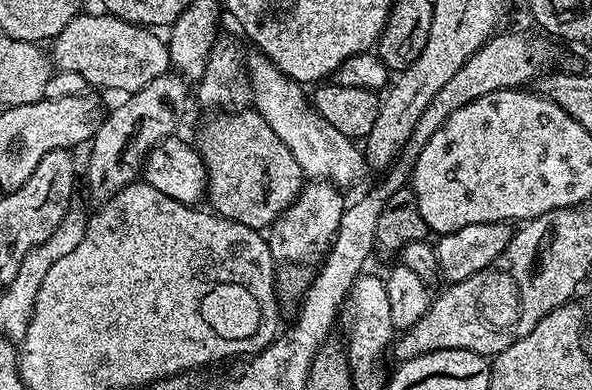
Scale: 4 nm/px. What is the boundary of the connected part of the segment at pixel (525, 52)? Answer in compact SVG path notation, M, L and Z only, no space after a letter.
M504 31L491 35L490 40L467 59L424 109L420 119L416 121L416 129L412 129L406 142L407 148L414 147L412 151L415 156L424 153L424 145L428 145L432 133L436 133L436 129L440 129L440 125L444 125L444 121L456 109L463 108L477 97L488 93L523 88L529 84L526 83L529 79L530 82L537 80L538 76L547 70L546 62L550 59L550 47L541 34L525 35L522 31Z

